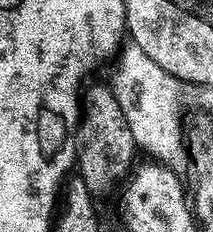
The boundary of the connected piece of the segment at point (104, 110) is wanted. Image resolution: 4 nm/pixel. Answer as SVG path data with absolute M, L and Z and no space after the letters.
M111 84L92 85L83 90L82 108L80 110L80 124L76 127L76 164L78 175L82 179L82 183L86 183L86 187L94 195L100 195L107 189L115 190L127 178L128 174L134 168L136 155L138 156L138 148L134 141L134 136L126 127L126 121L122 117L121 108L112 94Z

